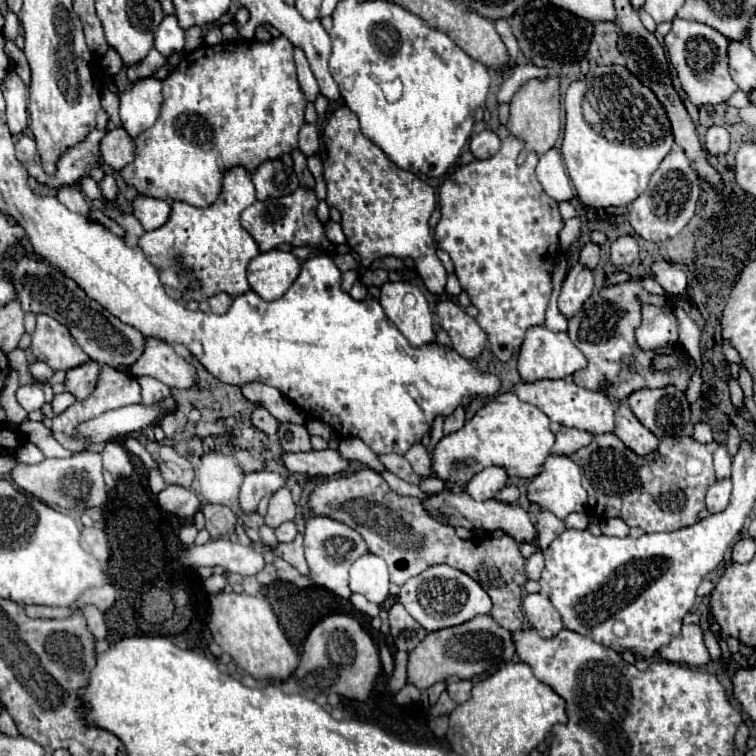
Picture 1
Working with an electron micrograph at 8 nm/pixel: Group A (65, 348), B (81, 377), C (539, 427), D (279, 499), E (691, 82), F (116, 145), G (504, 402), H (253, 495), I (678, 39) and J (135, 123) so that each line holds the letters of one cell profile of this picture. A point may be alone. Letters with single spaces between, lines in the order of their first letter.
A
B
C G
D
E I
F
H
J

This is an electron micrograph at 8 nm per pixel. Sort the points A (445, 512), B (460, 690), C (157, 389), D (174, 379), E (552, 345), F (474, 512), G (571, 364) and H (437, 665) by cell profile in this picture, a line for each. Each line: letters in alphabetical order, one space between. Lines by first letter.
A F
B
C
D
E G
H

